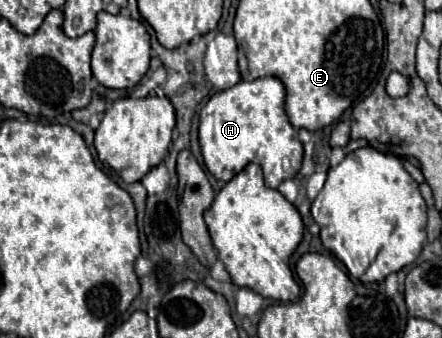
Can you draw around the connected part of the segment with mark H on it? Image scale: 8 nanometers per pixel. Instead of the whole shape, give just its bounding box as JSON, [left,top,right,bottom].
[200,77,302,189]

